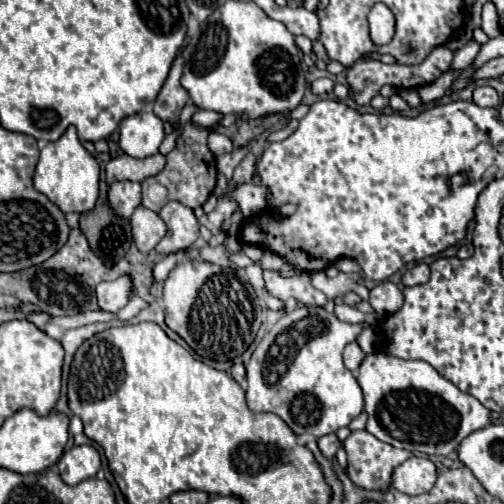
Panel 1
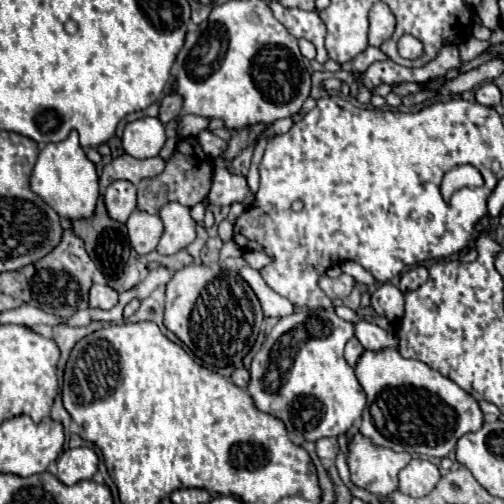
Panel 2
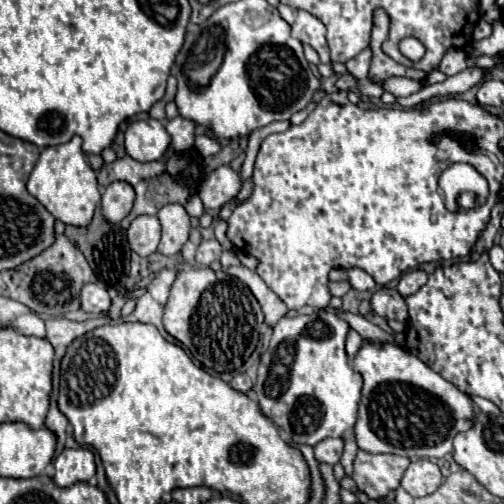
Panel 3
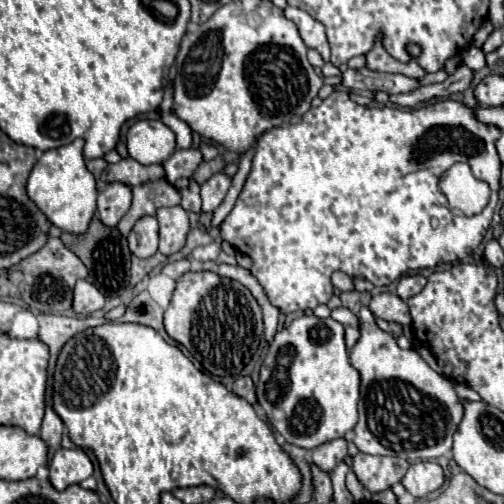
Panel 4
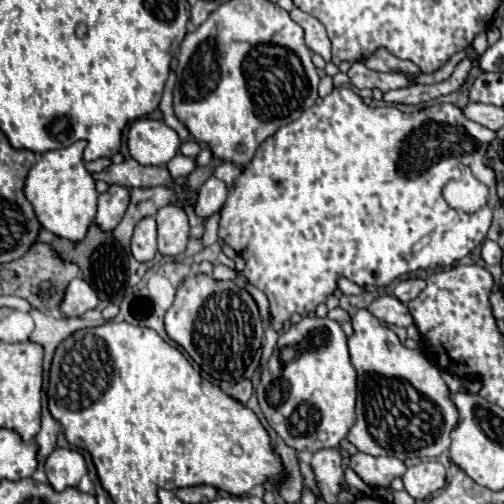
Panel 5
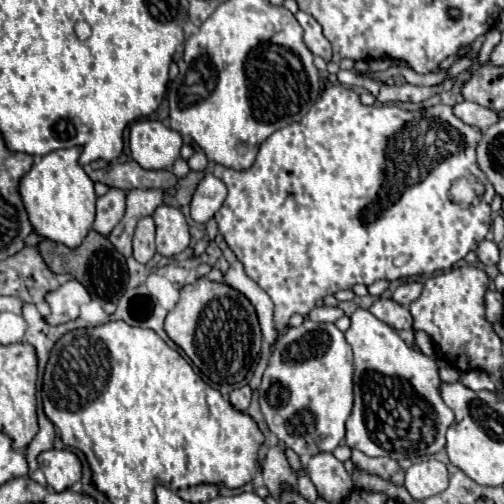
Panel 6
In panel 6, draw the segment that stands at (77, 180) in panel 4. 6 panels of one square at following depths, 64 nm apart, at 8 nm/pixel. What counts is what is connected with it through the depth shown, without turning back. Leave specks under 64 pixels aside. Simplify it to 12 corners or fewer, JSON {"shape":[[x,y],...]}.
{"shape":[[80,146],[48,152],[20,180],[34,230],[80,242],[96,214]]}

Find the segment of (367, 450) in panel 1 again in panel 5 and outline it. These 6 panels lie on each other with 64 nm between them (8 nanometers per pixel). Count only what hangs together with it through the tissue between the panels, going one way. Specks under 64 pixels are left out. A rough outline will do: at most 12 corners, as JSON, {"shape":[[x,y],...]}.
{"shape":[[358,452],[350,468],[368,484],[386,488],[406,472],[402,460]]}

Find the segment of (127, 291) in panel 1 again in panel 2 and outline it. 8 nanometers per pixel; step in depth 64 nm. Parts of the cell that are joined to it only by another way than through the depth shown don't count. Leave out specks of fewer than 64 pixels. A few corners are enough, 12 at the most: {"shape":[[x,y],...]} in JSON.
{"shape":[[104,284],[90,288],[90,306],[110,310],[118,304],[118,290]]}

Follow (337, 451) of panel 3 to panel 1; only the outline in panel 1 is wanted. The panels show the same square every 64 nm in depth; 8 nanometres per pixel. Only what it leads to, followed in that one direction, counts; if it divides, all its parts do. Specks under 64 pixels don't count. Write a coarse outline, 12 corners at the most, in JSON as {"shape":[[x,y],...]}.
{"shape":[[336,434],[318,438],[326,458],[334,458],[340,448]]}

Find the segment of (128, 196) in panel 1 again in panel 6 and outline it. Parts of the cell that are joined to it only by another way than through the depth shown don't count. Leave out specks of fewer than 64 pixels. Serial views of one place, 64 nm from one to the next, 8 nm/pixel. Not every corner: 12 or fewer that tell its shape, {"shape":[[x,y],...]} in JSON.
{"shape":[[126,192],[98,198],[94,230],[108,236],[122,220]]}

